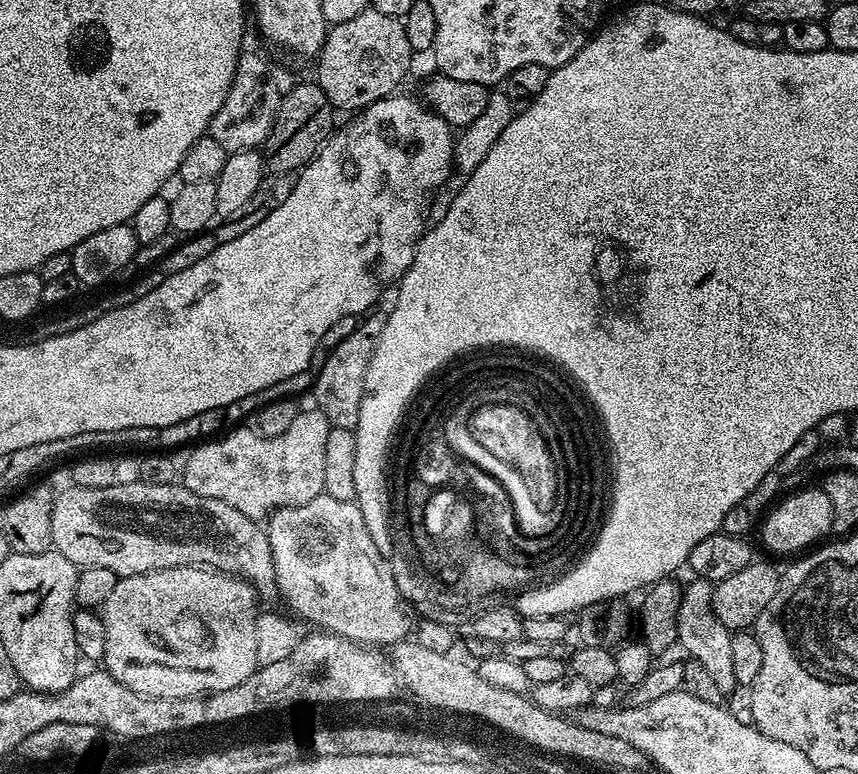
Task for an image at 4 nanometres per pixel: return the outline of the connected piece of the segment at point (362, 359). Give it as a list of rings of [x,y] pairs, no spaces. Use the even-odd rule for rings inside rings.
[[[383,311],[375,312],[365,315],[359,321],[357,328],[342,338],[342,342],[334,346],[334,350],[330,350],[321,372],[316,374],[315,384],[310,389],[311,395],[316,395],[315,407],[326,414],[333,428],[355,429],[358,422],[358,410],[364,397],[366,370],[370,366],[370,358],[376,349],[376,342],[380,339],[388,321]]]

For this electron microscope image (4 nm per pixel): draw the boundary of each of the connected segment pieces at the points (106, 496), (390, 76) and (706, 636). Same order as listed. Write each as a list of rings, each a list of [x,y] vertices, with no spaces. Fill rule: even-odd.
[[[117,482],[102,490],[67,486],[61,492],[57,491],[50,514],[52,548],[70,558],[77,569],[102,566],[102,570],[114,570],[117,578],[199,566],[247,580],[260,594],[277,591],[274,554],[270,550],[267,531],[257,521],[242,514],[242,510],[234,510],[234,506],[226,506],[226,502],[218,502],[218,498],[202,498],[202,494],[194,494],[194,490],[180,482],[166,486],[135,483]]]
[[[374,7],[363,8],[354,18],[350,18],[341,24],[333,24],[329,27],[328,37],[324,39],[324,45],[320,48],[320,55],[315,61],[316,75],[314,80],[319,84],[326,98],[332,104],[333,109],[352,108],[359,110],[369,108],[374,102],[393,95],[396,88],[404,80],[408,67],[412,64],[414,53],[406,38],[403,19],[382,14]]]
[[[699,578],[689,579],[689,584],[683,585],[680,594],[680,605],[678,606],[678,618],[676,619],[676,639],[679,647],[684,647],[689,652],[691,659],[714,678],[714,686],[722,694],[737,691],[738,685],[734,678],[734,665],[731,660],[730,638],[732,632],[714,614],[712,605],[713,581],[701,580]]]

